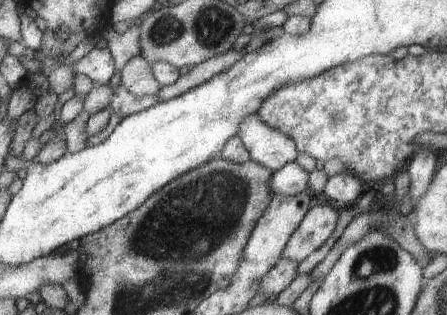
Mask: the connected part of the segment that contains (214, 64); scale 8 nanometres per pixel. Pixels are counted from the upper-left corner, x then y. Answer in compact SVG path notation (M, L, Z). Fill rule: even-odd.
M232 48L229 52L210 58L204 63L192 67L175 84L164 86L160 90L159 96L161 97L161 101L167 102L204 85L204 83L210 81L216 74L226 71L235 63L238 63L244 56L244 53L240 53L240 51Z

